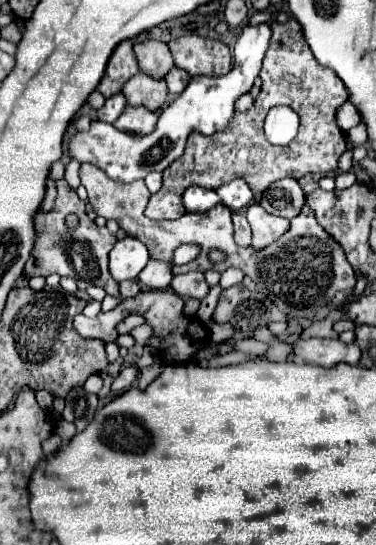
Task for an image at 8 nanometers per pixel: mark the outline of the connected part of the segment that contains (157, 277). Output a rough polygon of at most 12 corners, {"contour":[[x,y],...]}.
{"contour":[[150,259],[138,279],[150,289],[168,289],[172,263]]}

